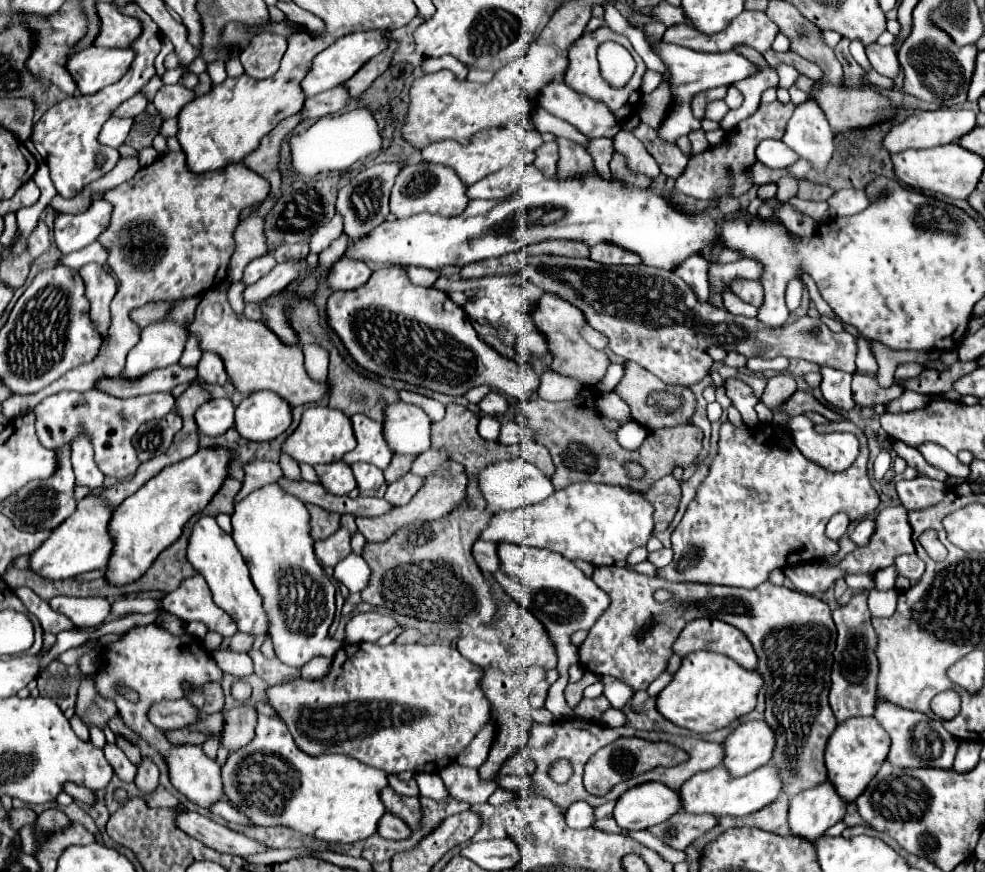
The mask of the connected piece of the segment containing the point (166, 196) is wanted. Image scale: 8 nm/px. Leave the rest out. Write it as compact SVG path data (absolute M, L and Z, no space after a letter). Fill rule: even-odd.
M182 150L158 156L150 166L140 168L132 180L120 184L118 188L112 188L106 194L106 200L114 206L110 228L98 238L110 250L108 264L110 264L112 272L116 274L118 282L120 282L119 290L110 304L112 322L110 322L106 344L104 344L100 356L96 356L96 360L70 370L60 380L46 386L44 390L40 390L36 394L16 394L14 398L5 400L2 403L4 417L8 421L12 421L14 418L34 410L34 406L38 402L42 402L44 398L52 394L62 392L62 390L86 392L94 386L94 378L102 378L102 374L106 374L106 376L120 374L124 370L128 350L140 340L138 338L140 328L132 322L130 312L134 308L146 306L150 302L168 302L168 300L176 300L176 298L184 298L184 296L198 296L198 294L204 294L206 290L222 284L226 280L228 262L234 254L236 244L234 244L232 234L234 234L234 230L240 222L242 210L252 206L258 200L264 200L268 192L270 192L270 182L266 178L262 178L260 174L256 174L254 170L246 168L242 162L240 164L228 164L228 166L224 166L220 170L214 170L214 172L194 174L194 172L188 170L186 156L182 154Z

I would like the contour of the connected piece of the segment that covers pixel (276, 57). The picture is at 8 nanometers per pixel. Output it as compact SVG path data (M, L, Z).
M260 32L240 54L240 62L248 76L264 80L276 74L286 52L286 38L274 32Z

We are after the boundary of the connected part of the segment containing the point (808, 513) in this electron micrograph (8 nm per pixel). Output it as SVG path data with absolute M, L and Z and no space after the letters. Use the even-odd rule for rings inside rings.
M728 420L720 426L718 454L710 464L708 476L696 490L694 500L688 504L682 522L672 532L674 560L670 566L658 570L658 576L672 582L702 582L702 584L724 584L738 588L756 588L768 580L768 574L776 568L790 564L826 560L840 550L840 544L826 538L826 522L836 512L846 512L852 522L872 514L880 496L872 488L868 478L868 442L864 432L854 422L828 422L824 432L852 432L860 440L860 456L846 472L828 472L808 462L802 452L794 446L790 432L766 424L766 426L734 426Z

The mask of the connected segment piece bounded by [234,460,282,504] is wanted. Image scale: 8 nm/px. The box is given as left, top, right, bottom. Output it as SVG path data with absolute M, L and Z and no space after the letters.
M248 462L246 464L246 478L243 479L242 489L237 494L234 504L241 501L250 493L250 490L256 490L268 482L278 482L278 478L282 478L282 468L276 462Z

